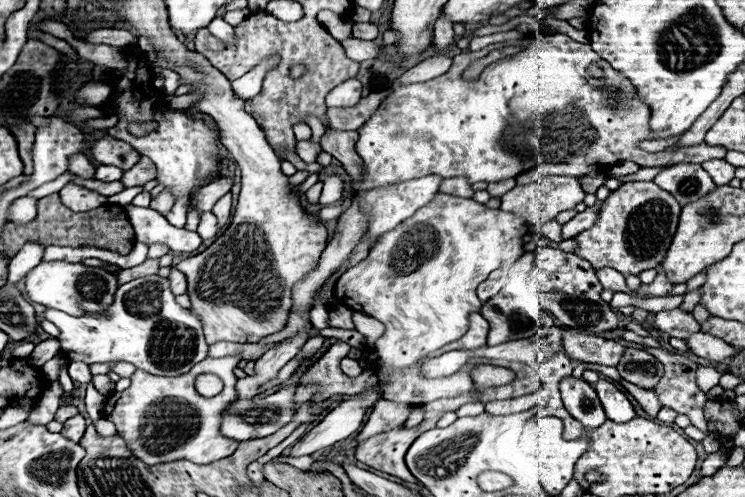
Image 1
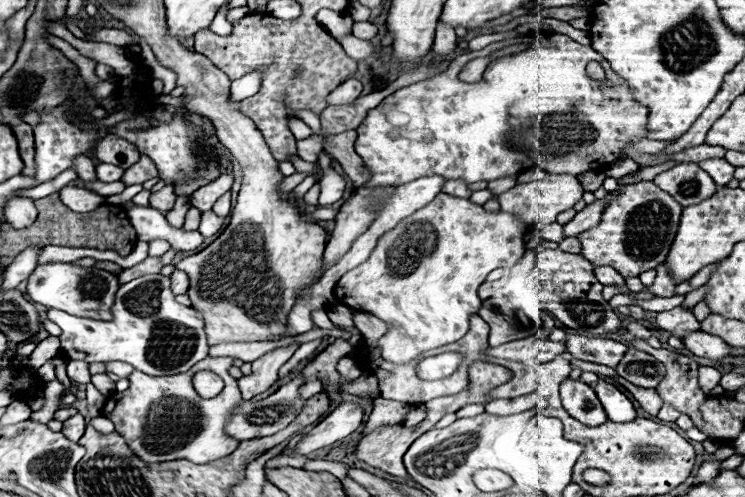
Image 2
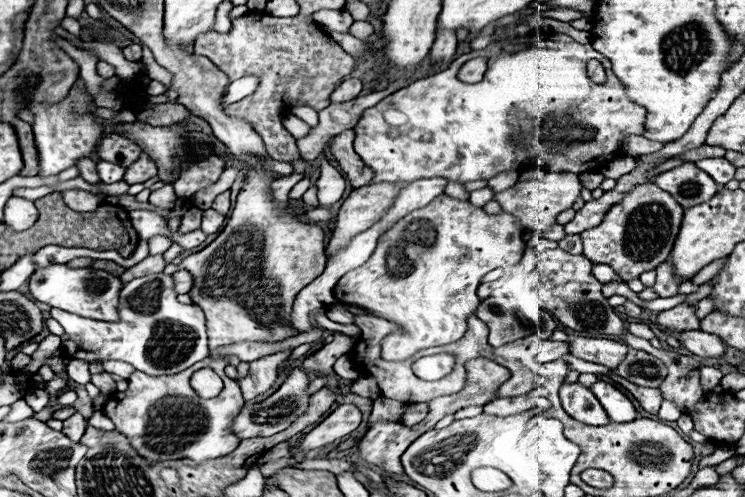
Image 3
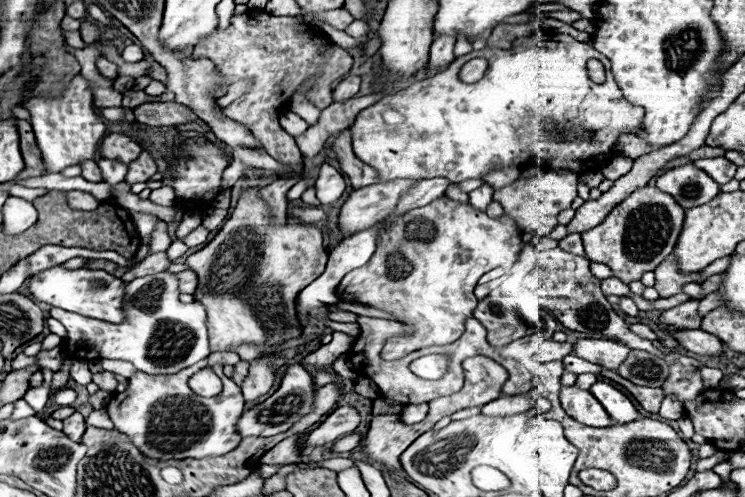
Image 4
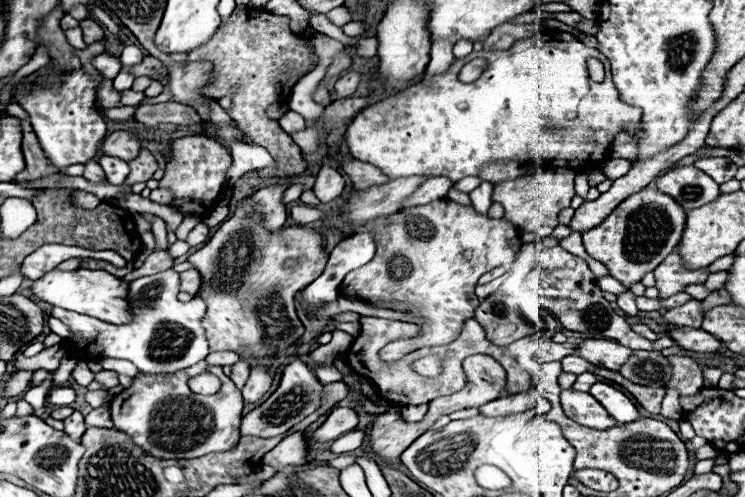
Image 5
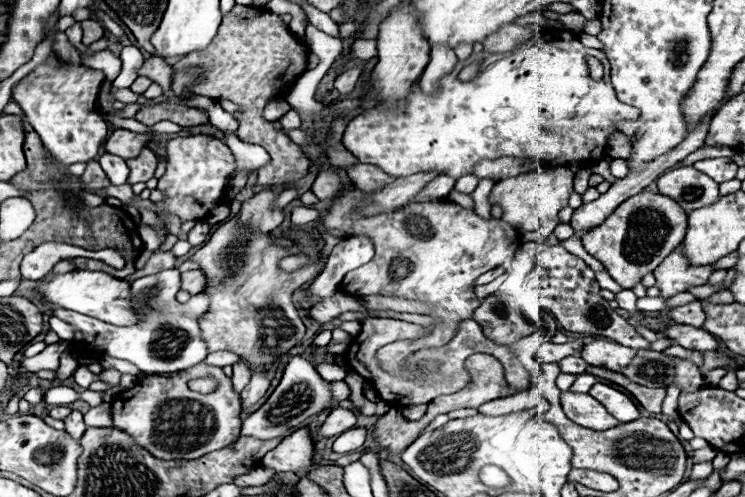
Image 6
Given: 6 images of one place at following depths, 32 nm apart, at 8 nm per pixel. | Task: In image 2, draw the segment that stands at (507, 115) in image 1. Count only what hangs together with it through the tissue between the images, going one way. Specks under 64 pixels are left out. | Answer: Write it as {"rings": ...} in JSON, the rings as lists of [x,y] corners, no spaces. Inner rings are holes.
{"rings":[[[552,34],[524,52],[490,62],[480,82],[470,84],[458,80],[460,70],[470,60],[488,54],[492,54],[492,44],[478,52],[460,54],[450,62],[446,72],[426,82],[398,88],[394,94],[384,98],[378,108],[368,112],[364,124],[356,128],[356,152],[370,170],[370,180],[362,188],[402,184],[432,174],[446,180],[464,178],[468,184],[480,180],[490,182],[534,168],[540,168],[546,174],[580,176],[596,170],[596,164],[612,164],[622,158],[630,158],[642,166],[658,166],[668,160],[702,162],[706,158],[724,158],[726,154],[724,148],[712,148],[706,144],[686,148],[678,154],[644,154],[634,150],[632,140],[648,138],[648,108],[632,98],[628,82],[624,82],[624,78],[620,78],[596,50],[574,42],[566,34]],[[590,60],[600,62],[606,72],[606,80],[596,82],[586,74]]]}

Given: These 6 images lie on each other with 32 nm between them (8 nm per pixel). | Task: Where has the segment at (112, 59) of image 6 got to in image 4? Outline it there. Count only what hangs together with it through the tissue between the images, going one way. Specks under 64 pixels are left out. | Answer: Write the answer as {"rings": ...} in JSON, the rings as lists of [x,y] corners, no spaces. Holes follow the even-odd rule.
{"rings":[[[98,58],[98,60],[96,60],[96,66],[98,66],[98,72],[100,72],[104,78],[114,78],[114,76],[116,76],[116,64],[108,62],[106,58]]]}

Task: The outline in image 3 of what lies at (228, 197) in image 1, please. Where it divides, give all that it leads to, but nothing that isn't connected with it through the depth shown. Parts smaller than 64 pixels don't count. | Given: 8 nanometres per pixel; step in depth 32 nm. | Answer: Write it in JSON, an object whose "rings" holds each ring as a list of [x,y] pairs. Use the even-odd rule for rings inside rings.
{"rings":[[[227,190],[224,194],[220,194],[220,196],[214,200],[214,206],[212,206],[212,208],[214,208],[216,212],[220,212],[220,214],[224,214],[224,216],[226,216],[231,208],[230,190]]]}

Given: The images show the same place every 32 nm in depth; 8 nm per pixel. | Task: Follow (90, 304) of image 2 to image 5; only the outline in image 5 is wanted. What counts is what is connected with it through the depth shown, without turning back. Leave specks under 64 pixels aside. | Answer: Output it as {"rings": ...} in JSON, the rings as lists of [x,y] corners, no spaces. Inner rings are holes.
{"rings":[[[78,268],[78,270],[50,270],[44,276],[40,276],[38,280],[32,282],[32,292],[38,300],[48,302],[52,306],[64,308],[64,310],[72,310],[78,314],[86,314],[110,324],[126,324],[130,320],[128,316],[128,282],[104,272],[104,270],[86,270],[86,268]]]}

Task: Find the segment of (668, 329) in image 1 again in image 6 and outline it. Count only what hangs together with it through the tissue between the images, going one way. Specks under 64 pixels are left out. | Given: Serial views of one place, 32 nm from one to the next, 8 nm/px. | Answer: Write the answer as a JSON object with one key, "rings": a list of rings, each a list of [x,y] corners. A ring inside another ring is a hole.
{"rings":[[[700,300],[672,308],[668,312],[668,316],[674,324],[688,324],[688,326],[694,326],[694,328],[700,328],[704,324],[704,310],[702,310]]]}

